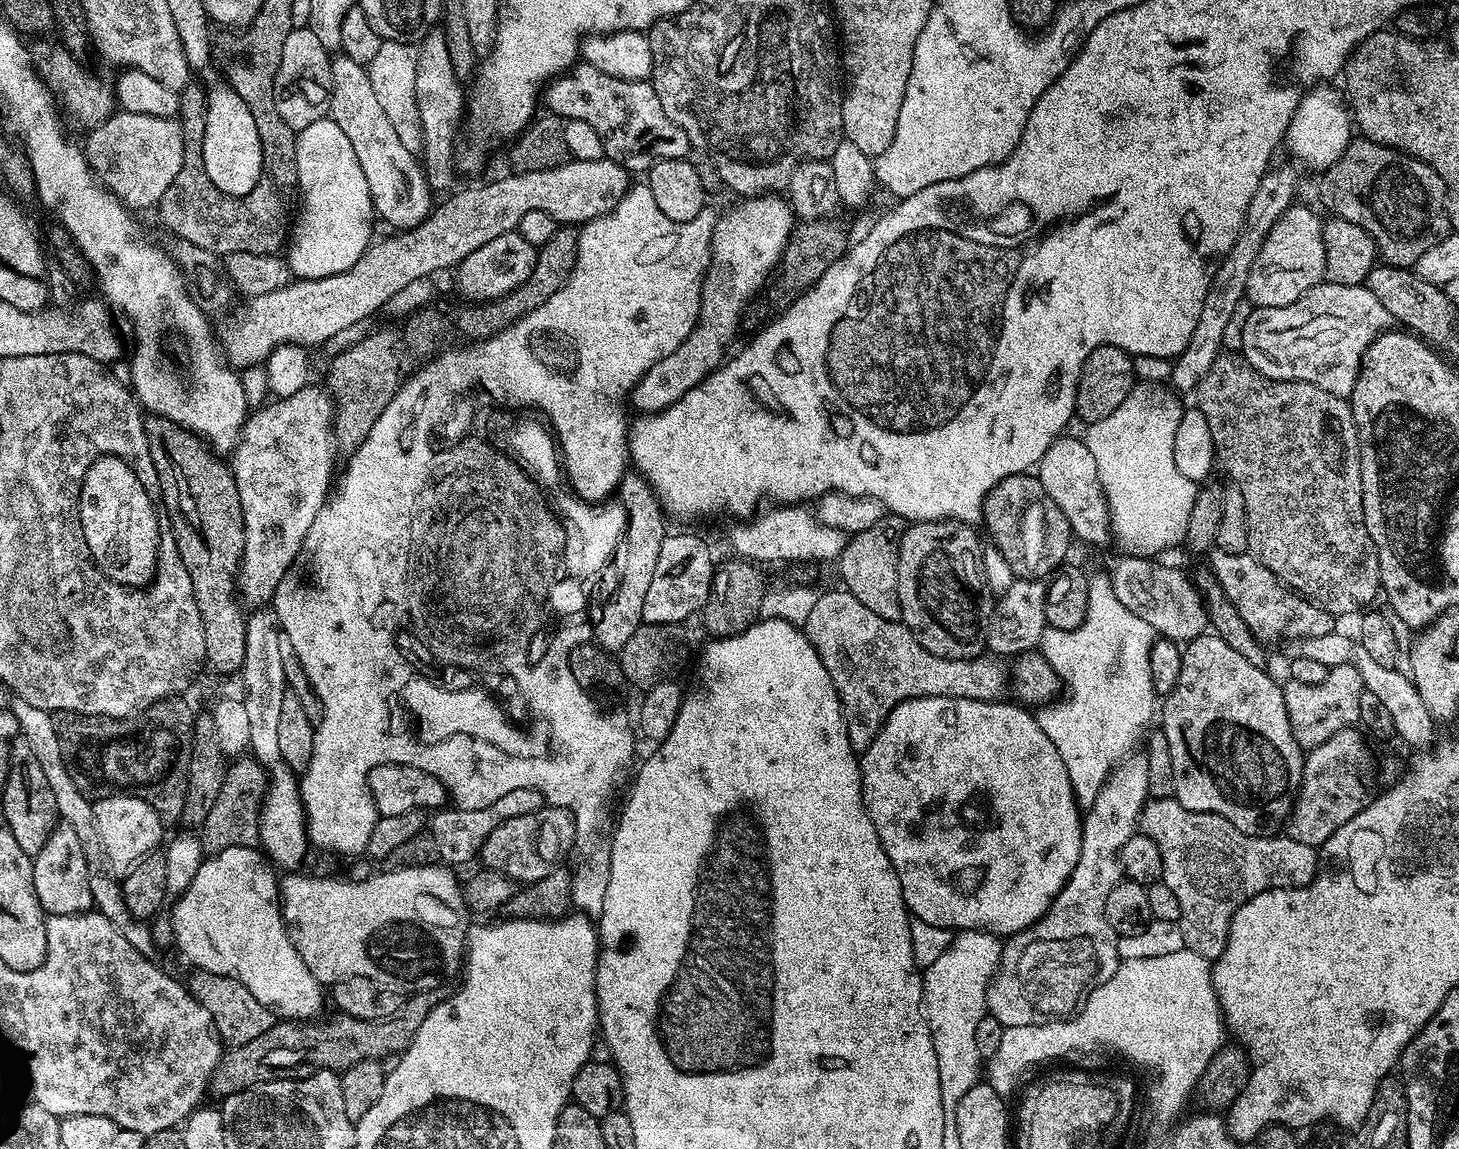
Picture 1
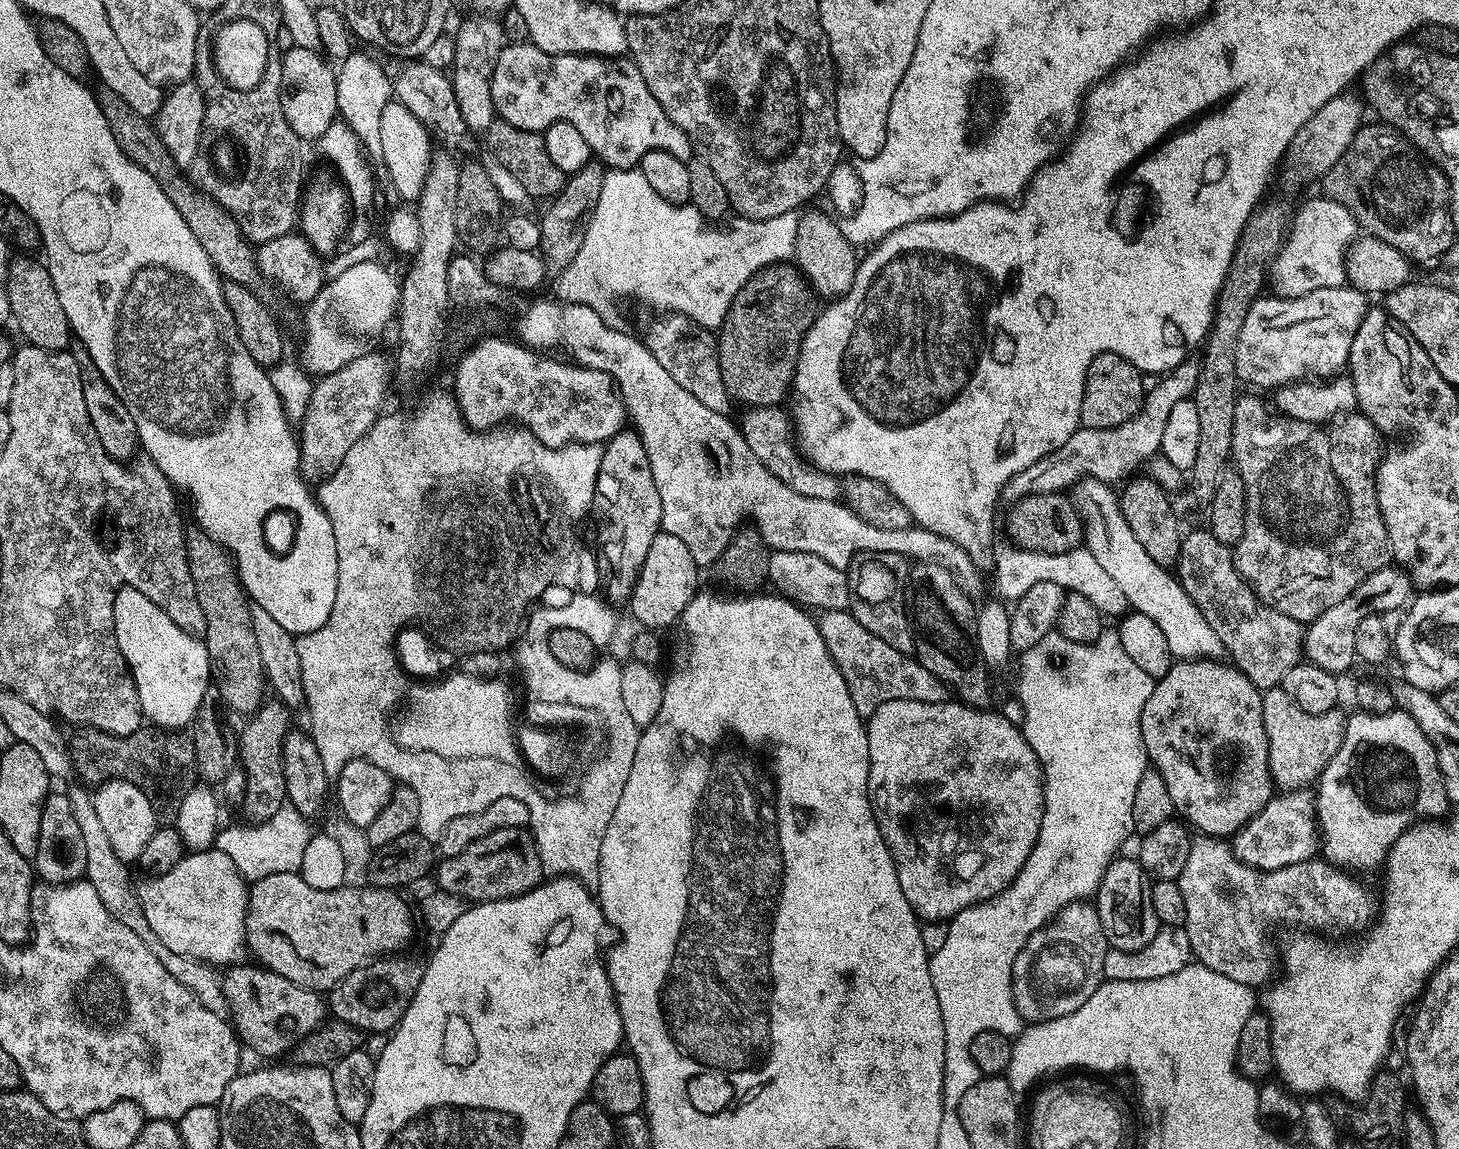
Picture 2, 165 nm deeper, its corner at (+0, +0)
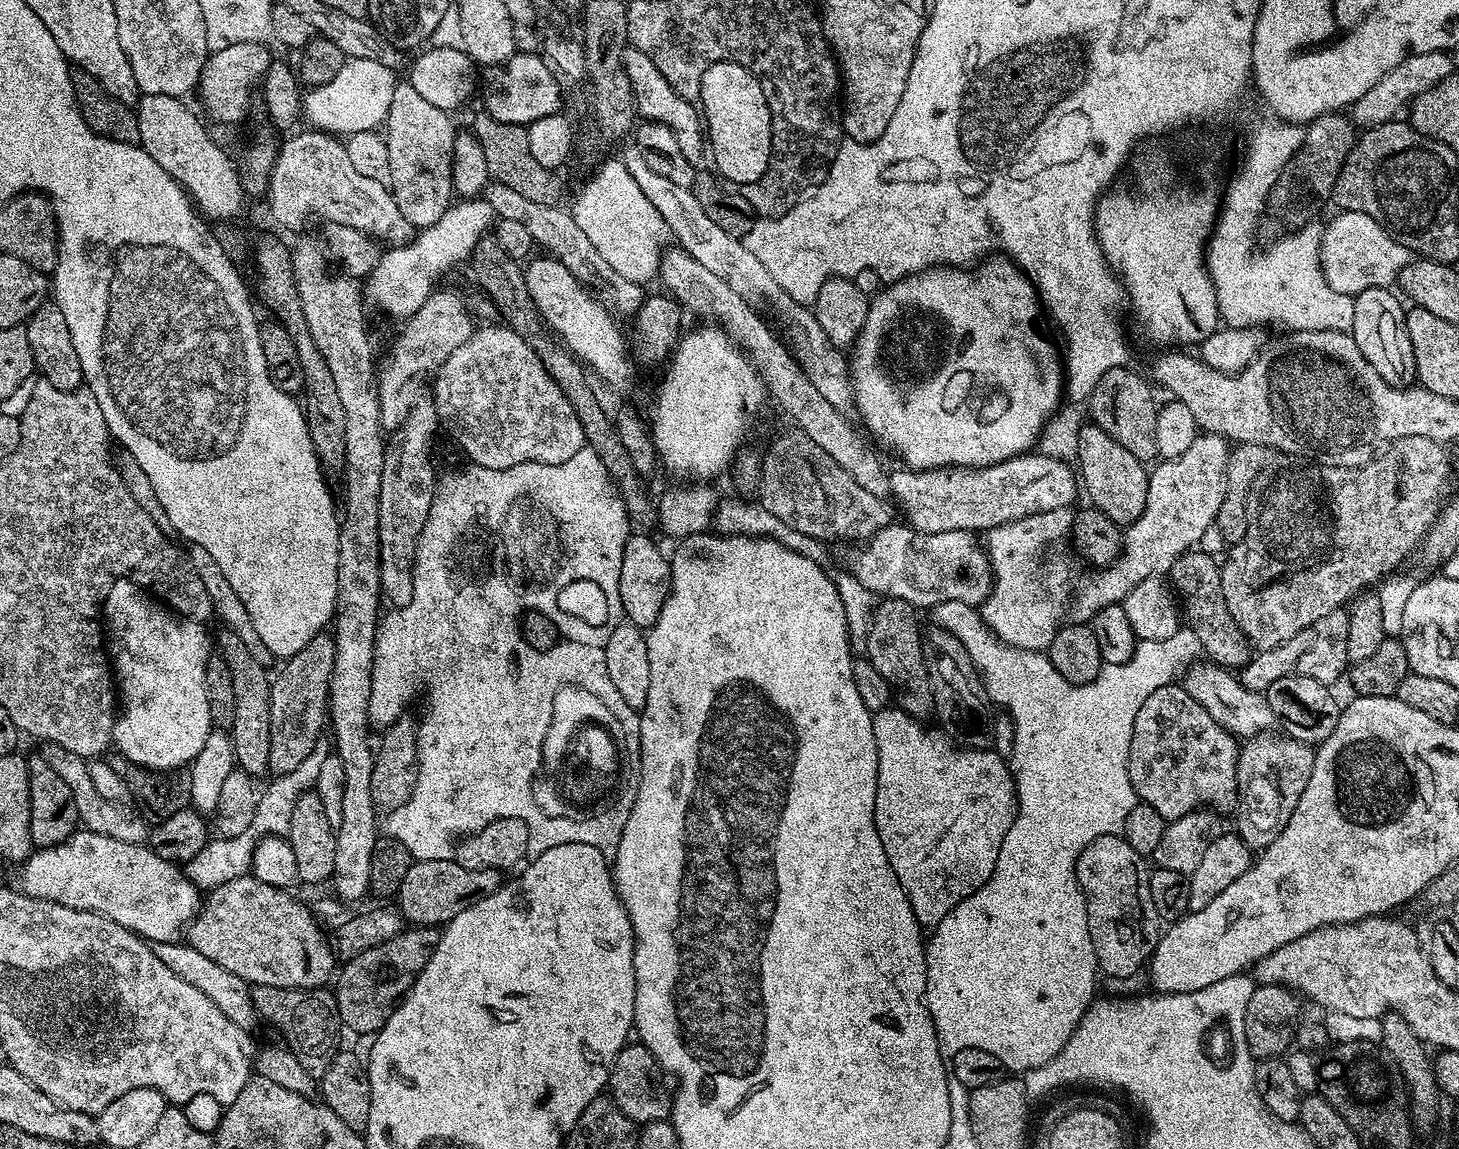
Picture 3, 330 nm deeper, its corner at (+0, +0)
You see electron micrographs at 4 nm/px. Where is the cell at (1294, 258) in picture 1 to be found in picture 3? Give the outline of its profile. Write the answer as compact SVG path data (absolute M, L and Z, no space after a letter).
M1343 210L1335 214L1337 216L1328 225L1323 225L1320 234L1320 265L1322 274L1326 274L1326 282L1330 282L1338 294L1353 298L1362 290L1392 288L1399 281L1400 272L1412 263L1413 253L1374 222L1370 214Z

